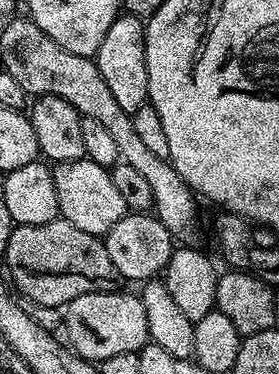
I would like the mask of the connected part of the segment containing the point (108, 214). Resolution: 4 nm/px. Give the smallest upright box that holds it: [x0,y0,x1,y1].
[54,157,129,237]

